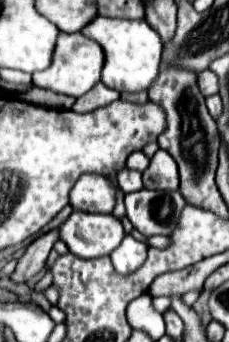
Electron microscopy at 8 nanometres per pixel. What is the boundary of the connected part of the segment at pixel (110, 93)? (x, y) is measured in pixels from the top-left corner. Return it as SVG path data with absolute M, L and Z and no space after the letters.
M98 82L98 86L94 86L88 94L84 94L84 98L76 100L72 110L74 112L92 112L96 108L112 104L118 98L120 98L120 92L116 92L116 90L108 88L108 86L104 86L102 82Z

